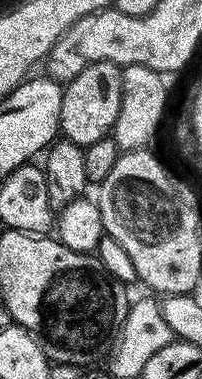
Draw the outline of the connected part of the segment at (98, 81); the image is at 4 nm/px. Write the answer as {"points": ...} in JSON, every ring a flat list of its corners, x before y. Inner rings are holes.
{"points":[[90,63,75,79,65,84,60,105,61,134,83,149,107,138,114,130,121,96,122,68,115,63]]}

